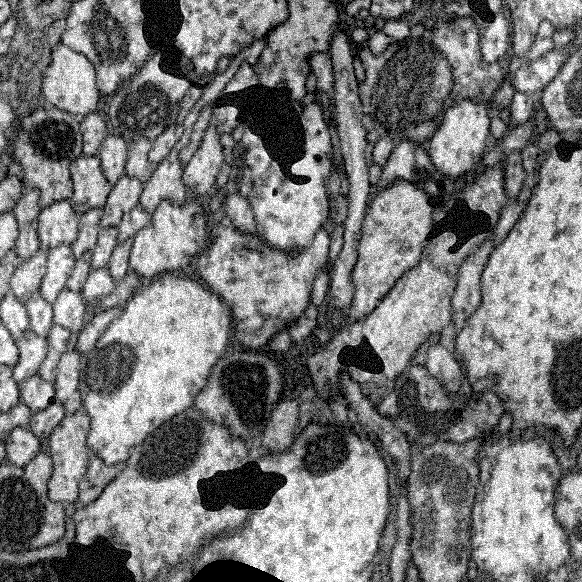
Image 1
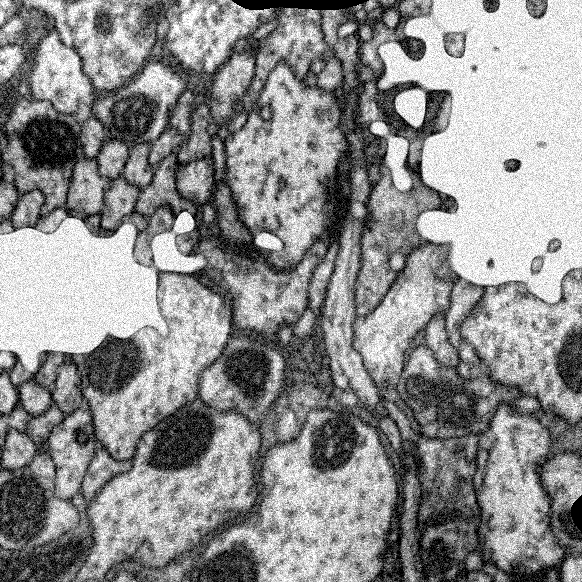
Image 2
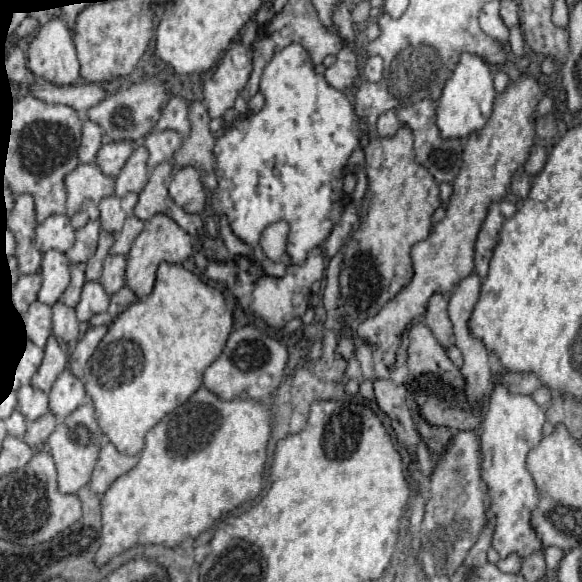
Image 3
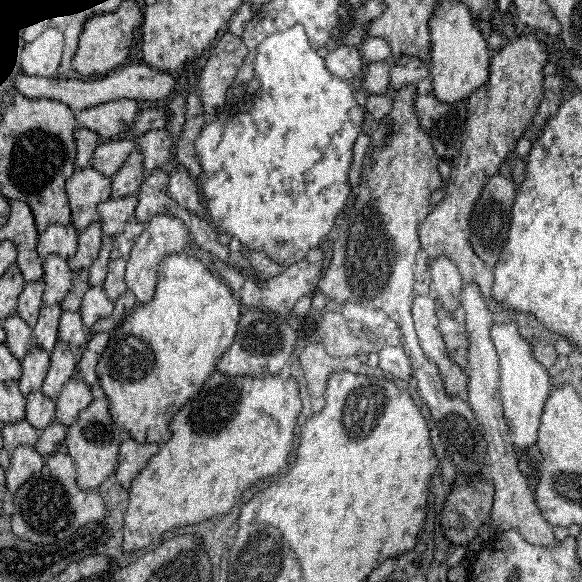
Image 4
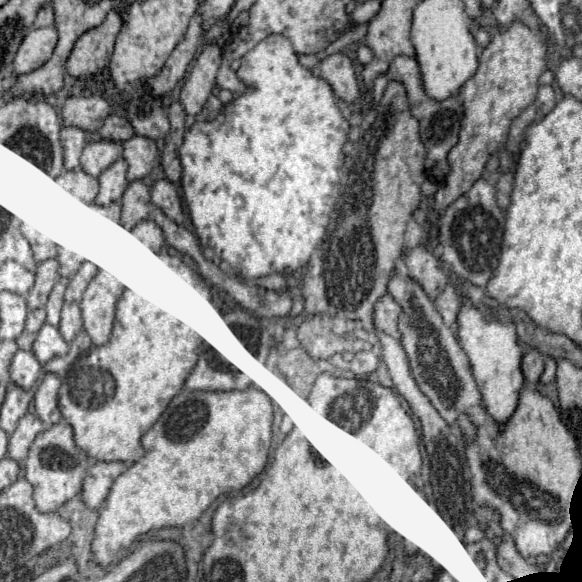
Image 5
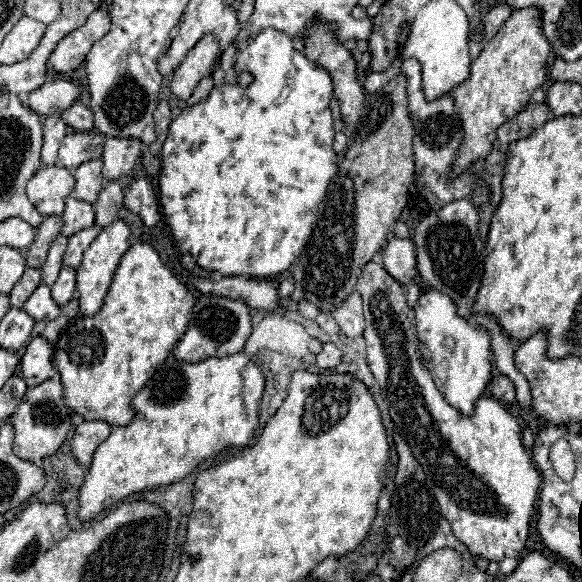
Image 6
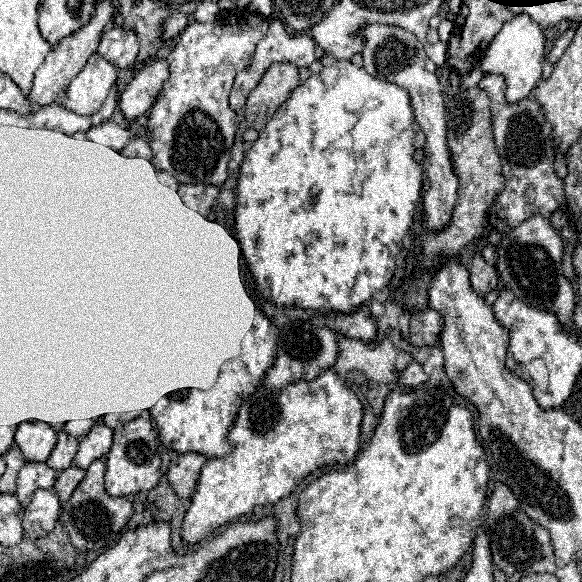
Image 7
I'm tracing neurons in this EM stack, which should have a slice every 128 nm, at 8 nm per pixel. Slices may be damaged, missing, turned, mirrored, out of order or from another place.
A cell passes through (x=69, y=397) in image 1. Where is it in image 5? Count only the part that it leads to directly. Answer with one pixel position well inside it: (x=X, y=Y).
(x=30, y=425)

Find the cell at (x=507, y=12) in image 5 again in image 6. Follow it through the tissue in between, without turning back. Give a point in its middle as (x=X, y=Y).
(x=498, y=16)

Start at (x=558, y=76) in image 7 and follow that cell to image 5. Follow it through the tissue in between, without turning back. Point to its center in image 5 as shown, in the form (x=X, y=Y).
(x=507, y=82)

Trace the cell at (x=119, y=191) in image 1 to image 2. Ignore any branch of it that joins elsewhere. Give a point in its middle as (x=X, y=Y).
(x=121, y=201)

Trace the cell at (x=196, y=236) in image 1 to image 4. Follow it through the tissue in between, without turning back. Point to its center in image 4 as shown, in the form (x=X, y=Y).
(x=164, y=236)

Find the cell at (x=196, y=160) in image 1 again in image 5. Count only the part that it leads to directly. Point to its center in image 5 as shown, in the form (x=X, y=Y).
(x=165, y=195)

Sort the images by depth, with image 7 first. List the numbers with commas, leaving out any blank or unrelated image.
7, 6, 5, 4, 3, 2, 1

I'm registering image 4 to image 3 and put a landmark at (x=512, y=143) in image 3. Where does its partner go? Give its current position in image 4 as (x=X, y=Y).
(x=509, y=120)

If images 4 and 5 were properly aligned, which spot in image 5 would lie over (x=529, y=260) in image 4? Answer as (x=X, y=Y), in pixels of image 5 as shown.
(x=513, y=270)

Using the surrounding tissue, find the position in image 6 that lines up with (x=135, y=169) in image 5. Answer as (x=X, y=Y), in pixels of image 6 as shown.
(x=115, y=162)

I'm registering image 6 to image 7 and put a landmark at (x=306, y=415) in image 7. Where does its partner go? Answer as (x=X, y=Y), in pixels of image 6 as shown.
(x=219, y=383)

